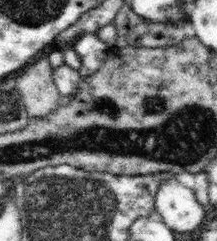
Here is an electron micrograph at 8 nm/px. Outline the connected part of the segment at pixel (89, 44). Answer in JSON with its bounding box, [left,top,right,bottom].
[73,34,111,77]

